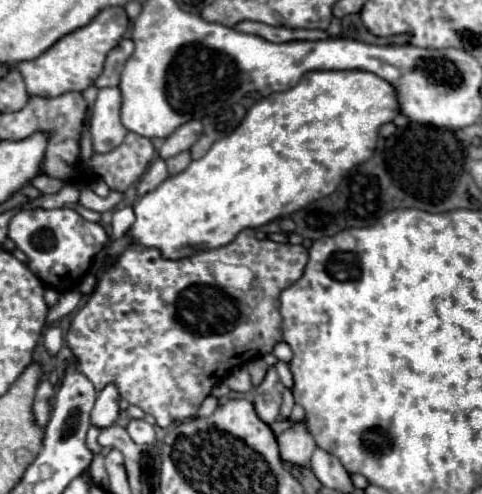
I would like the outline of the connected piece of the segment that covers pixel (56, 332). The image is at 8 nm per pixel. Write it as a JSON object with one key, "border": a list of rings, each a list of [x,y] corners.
{"border":[[[56,325],[48,327],[48,329],[46,329],[46,335],[44,335],[44,347],[46,347],[46,351],[48,351],[52,357],[56,357],[56,353],[58,353],[60,347],[62,347],[62,343],[64,343],[64,339],[62,339],[60,327],[56,327]]]}

